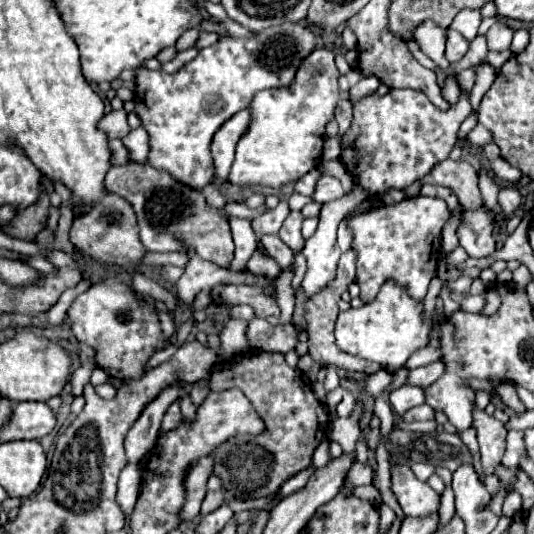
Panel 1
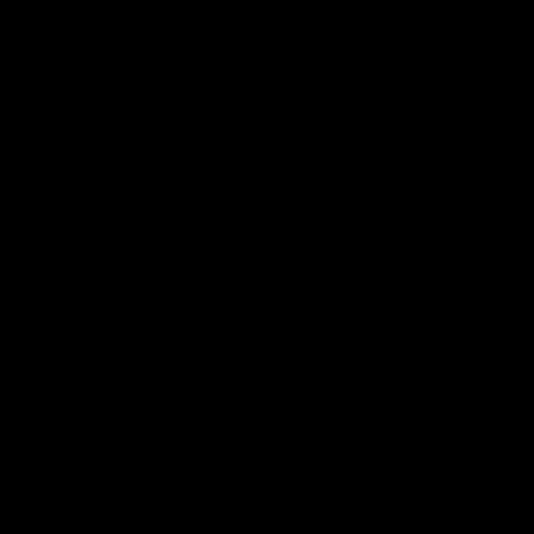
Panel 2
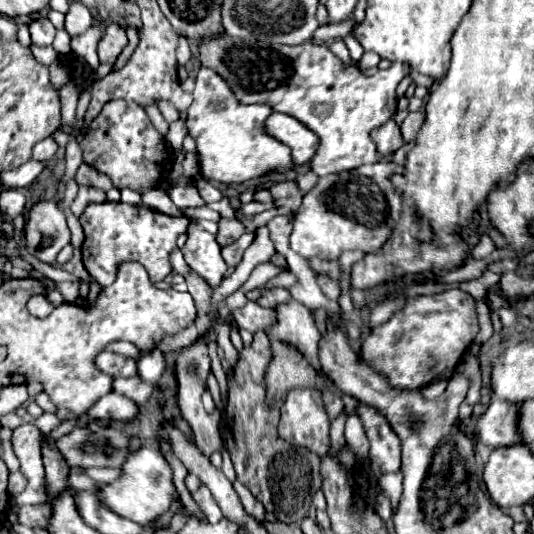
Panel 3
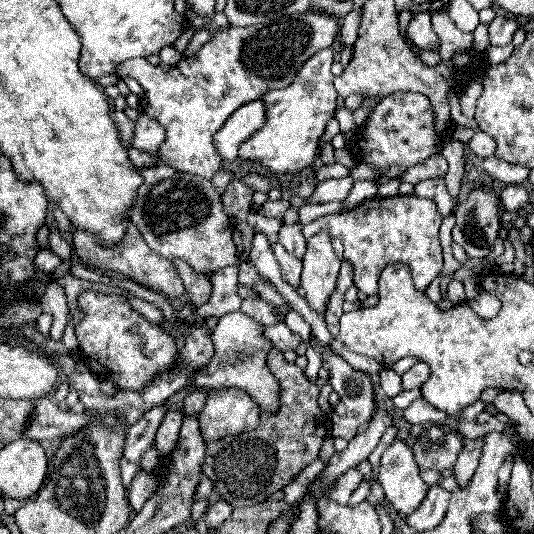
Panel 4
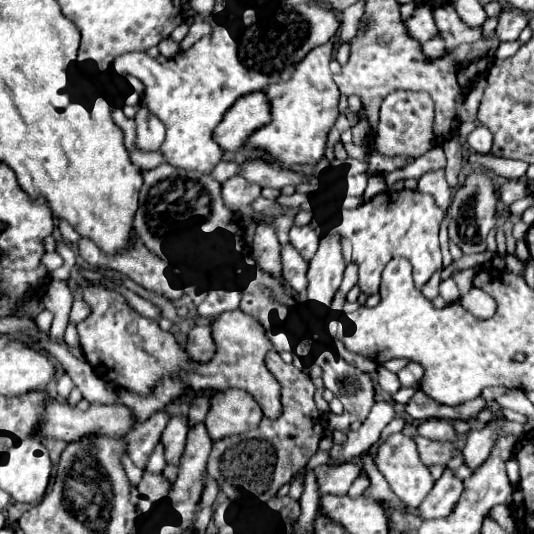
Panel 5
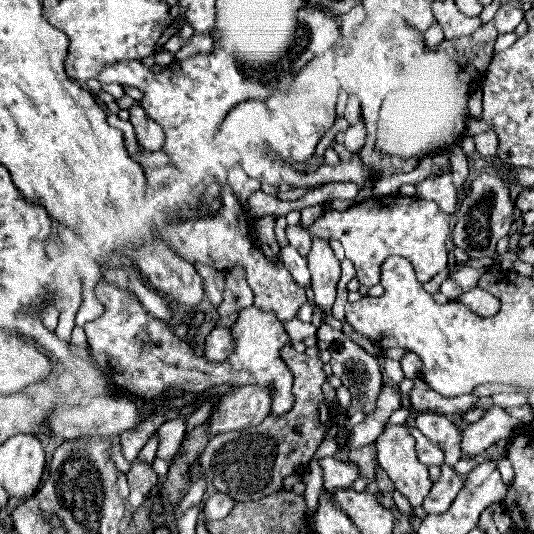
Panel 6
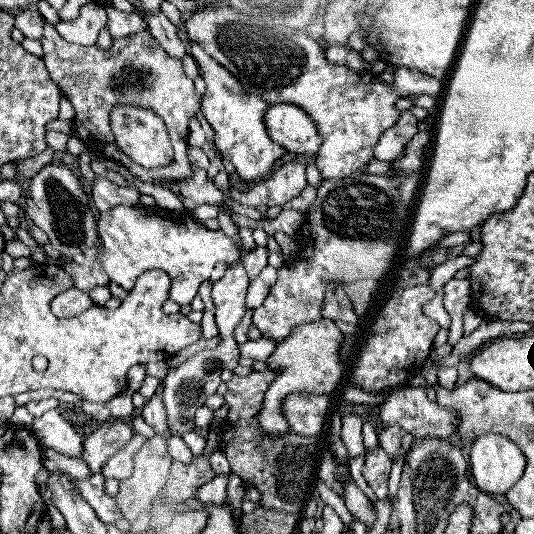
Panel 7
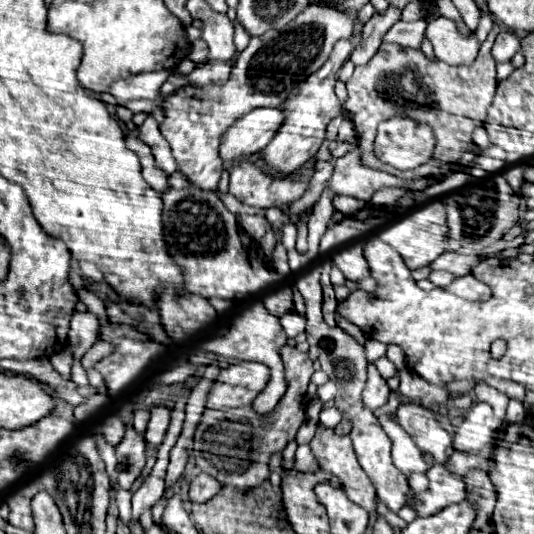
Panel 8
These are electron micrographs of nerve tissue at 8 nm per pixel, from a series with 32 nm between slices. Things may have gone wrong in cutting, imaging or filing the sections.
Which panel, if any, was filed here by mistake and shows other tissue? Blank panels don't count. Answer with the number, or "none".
none

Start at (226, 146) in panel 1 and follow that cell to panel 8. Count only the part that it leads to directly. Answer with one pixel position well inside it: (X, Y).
(254, 132)

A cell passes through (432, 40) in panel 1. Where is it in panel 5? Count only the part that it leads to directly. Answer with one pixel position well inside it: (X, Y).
(421, 27)

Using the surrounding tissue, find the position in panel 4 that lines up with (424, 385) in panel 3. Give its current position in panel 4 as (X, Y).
(116, 384)

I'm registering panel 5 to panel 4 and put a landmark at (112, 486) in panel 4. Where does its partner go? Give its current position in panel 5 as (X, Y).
(120, 490)

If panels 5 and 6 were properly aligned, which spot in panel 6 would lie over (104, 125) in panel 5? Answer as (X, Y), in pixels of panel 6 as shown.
(98, 127)

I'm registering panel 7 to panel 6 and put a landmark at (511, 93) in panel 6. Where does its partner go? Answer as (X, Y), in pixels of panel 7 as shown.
(28, 96)

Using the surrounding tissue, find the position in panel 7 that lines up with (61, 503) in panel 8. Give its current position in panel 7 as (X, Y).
(446, 511)

